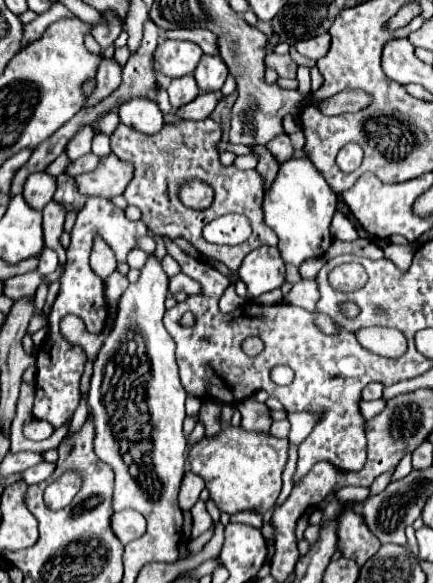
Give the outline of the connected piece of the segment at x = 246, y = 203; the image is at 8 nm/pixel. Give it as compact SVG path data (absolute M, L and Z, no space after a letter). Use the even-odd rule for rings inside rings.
M213 119L203 121L177 121L171 125L165 125L155 135L147 135L141 131L135 131L133 127L119 125L111 133L111 151L123 159L131 161L135 165L135 177L127 185L127 191L123 197L129 205L135 205L141 209L143 223L159 237L163 239L185 239L189 241L201 255L211 257L215 261L221 261L229 269L237 271L243 257L251 253L253 249L261 245L277 245L275 233L263 223L263 179L261 175L253 171L239 171L235 165L223 167L219 163L219 139L221 139L221 127ZM197 177L211 185L215 189L215 201L205 211L193 211L187 209L177 199L177 185L185 179ZM153 181L153 185L149 185ZM227 213L243 213L249 217L253 233L243 245L213 245L207 243L201 235L203 227L213 221L215 217L227 215Z

